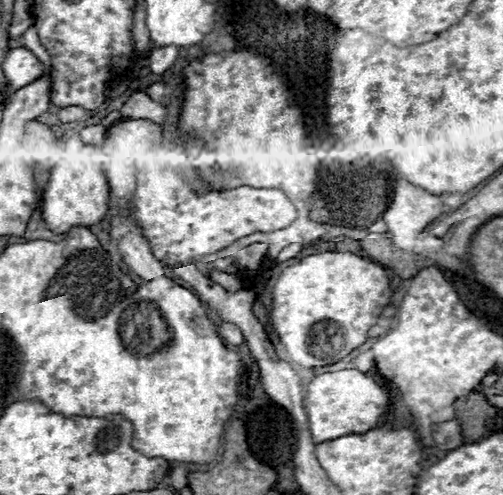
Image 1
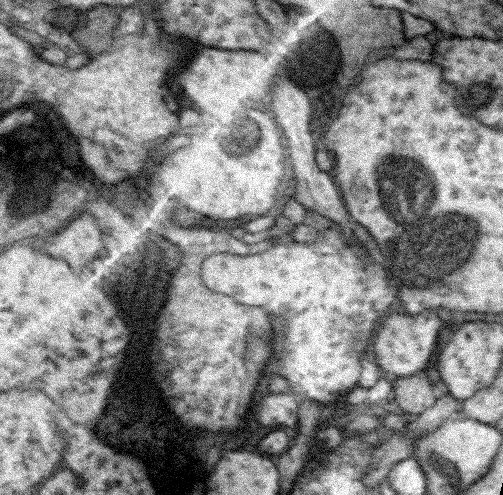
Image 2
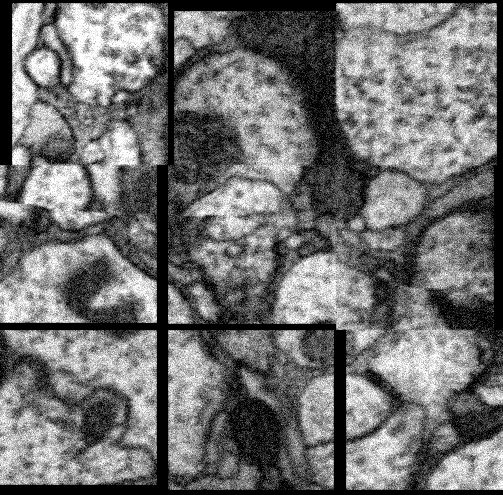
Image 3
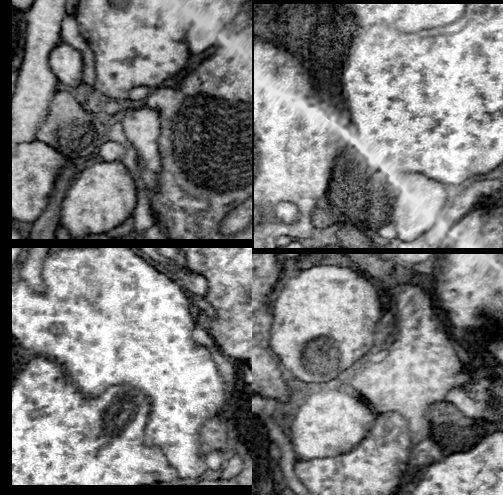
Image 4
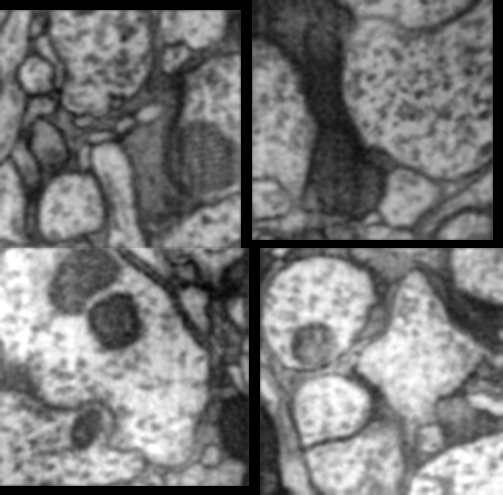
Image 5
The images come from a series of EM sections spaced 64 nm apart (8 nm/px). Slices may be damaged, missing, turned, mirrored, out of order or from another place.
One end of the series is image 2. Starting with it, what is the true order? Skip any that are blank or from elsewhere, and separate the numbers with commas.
2, 1, 5, 3, 4

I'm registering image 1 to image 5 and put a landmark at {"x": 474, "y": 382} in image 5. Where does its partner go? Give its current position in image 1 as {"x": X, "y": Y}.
{"x": 489, "y": 378}

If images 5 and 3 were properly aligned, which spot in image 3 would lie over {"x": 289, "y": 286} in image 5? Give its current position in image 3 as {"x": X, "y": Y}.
{"x": 295, "y": 283}

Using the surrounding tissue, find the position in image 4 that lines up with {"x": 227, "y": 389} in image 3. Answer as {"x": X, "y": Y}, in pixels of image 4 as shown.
{"x": 232, "y": 386}

